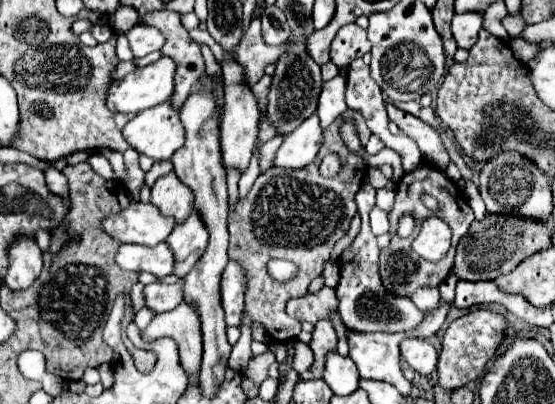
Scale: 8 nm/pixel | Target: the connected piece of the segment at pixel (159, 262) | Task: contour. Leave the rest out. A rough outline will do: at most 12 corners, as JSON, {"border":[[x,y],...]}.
{"border":[[122,244],[116,264],[122,270],[172,274],[172,252],[158,246]]}

